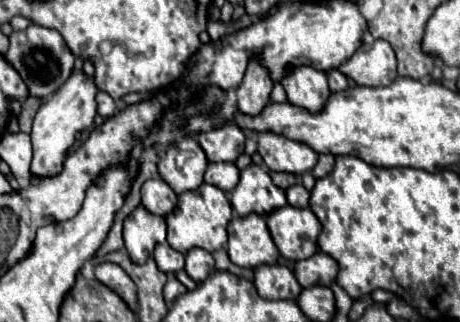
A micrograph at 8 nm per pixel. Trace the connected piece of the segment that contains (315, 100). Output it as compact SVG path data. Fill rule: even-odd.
M311 66L293 68L281 80L281 84L287 92L287 100L299 108L305 108L311 114L321 112L327 104L327 96L331 96L327 74Z

